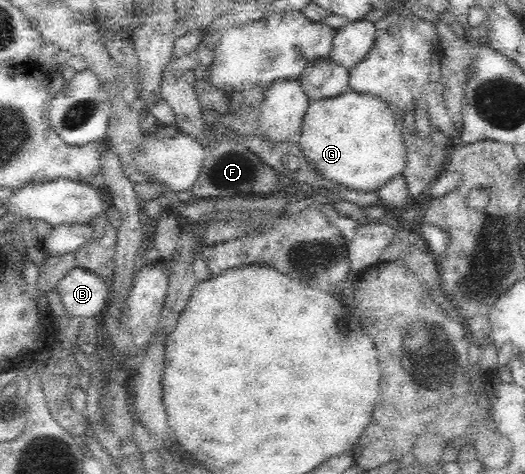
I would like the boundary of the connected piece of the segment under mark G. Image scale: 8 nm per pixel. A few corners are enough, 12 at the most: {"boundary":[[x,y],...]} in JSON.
{"boundary":[[381,98],[311,101],[305,160],[349,190],[404,171],[403,129]]}

